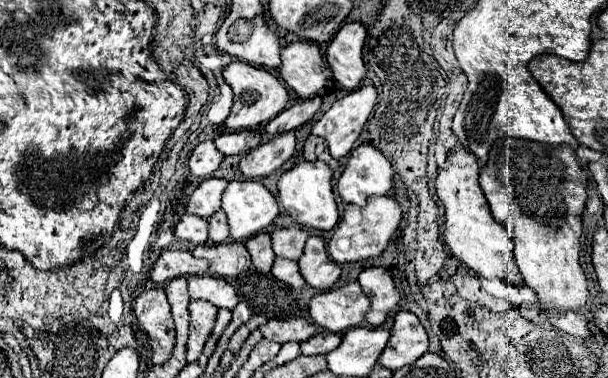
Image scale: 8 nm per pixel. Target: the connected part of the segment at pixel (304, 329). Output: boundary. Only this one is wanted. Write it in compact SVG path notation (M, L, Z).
M289 318L289 320L269 320L267 324L259 326L263 338L271 342L303 342L315 336L315 326L305 318Z

